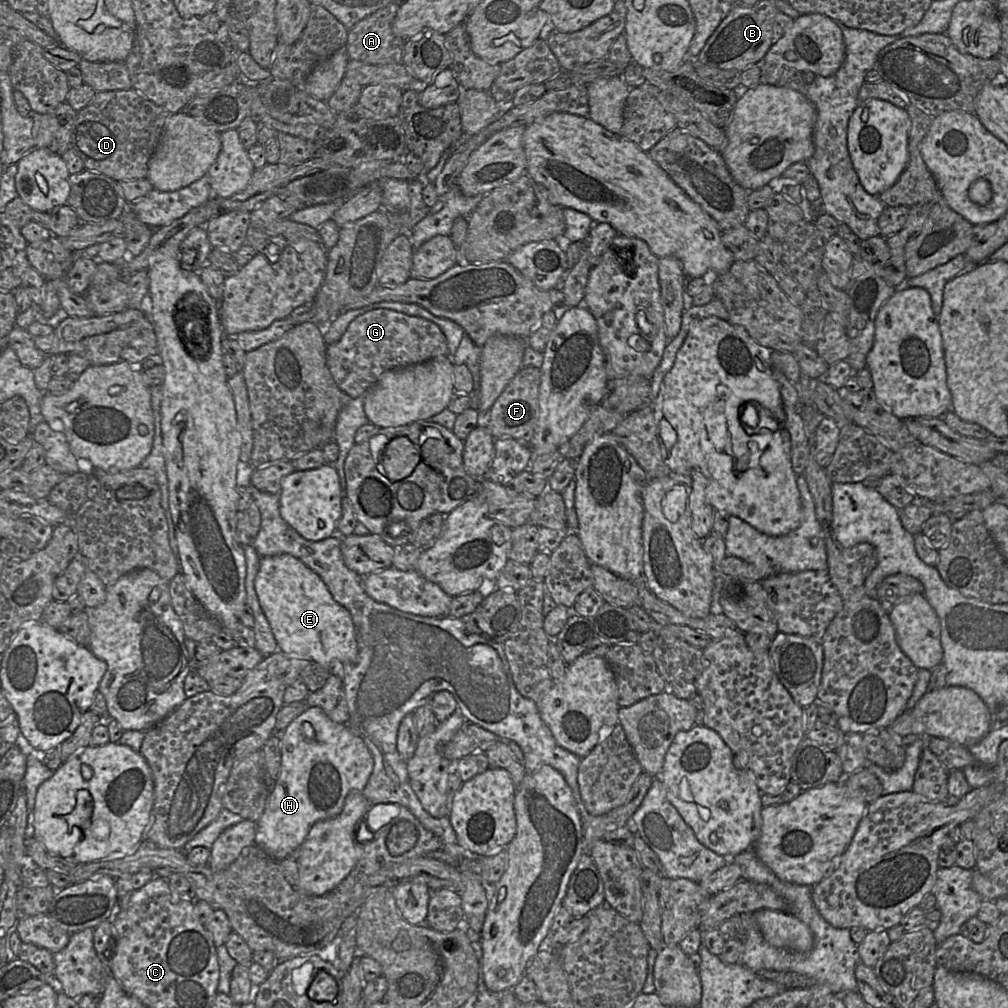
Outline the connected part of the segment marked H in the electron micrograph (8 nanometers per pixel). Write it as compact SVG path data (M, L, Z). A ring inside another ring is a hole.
M306 707L305 710L298 715L281 733L281 735L276 735L280 738L280 751L281 751L281 766L278 778L273 783L269 795L267 797L264 812L262 813L260 819L256 823L256 836L255 844L262 848L270 857L277 861L281 861L294 851L296 848L300 847L304 842L306 836L309 833L310 828L319 821L327 820L339 815L343 809L346 796L351 791L362 792L365 785L367 784L369 777L373 771L374 760L368 747L356 733L354 733L347 724L339 724L332 721L325 712L320 707ZM304 722L309 722L315 729L315 738L308 740L304 737L302 732L302 724Z

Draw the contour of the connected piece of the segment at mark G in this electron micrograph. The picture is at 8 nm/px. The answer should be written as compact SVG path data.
M380 308L357 316L341 339L327 345L327 367L340 390L351 398L363 396L387 370L448 356L447 340L433 322Z

